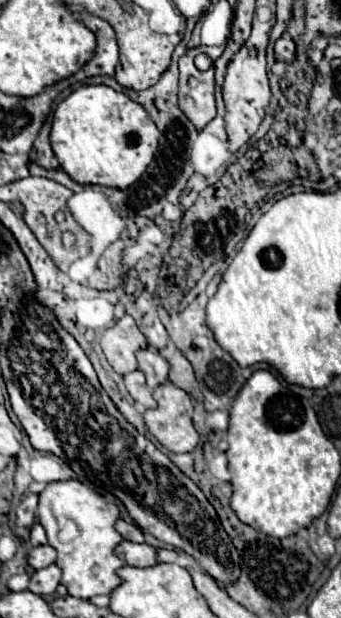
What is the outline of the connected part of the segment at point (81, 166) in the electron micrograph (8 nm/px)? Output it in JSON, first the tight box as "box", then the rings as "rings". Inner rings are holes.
{"box":[51,85,159,189],"rings":[[[83,85],[65,97],[51,125],[51,147],[61,169],[81,185],[105,185],[127,189],[153,161],[157,151],[159,129],[143,109],[125,93],[107,85]]]}

